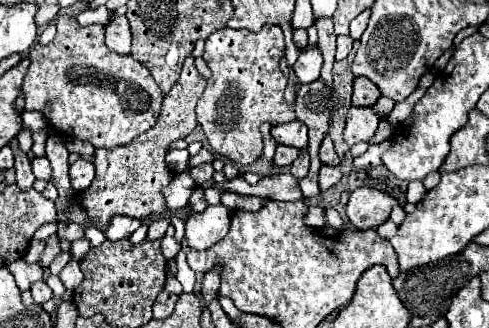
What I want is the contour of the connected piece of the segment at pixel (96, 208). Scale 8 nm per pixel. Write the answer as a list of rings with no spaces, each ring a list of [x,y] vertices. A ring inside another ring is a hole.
[[[193,55],[185,59],[181,77],[177,85],[169,91],[169,95],[163,99],[161,115],[149,131],[135,137],[129,145],[95,151],[95,179],[91,187],[77,197],[79,205],[91,217],[89,225],[95,225],[103,231],[113,215],[127,215],[143,221],[147,217],[153,217],[153,213],[167,211],[161,189],[169,185],[173,177],[165,165],[165,153],[172,142],[185,139],[187,133],[195,129],[195,105],[205,89],[205,79],[197,73],[193,61]]]

